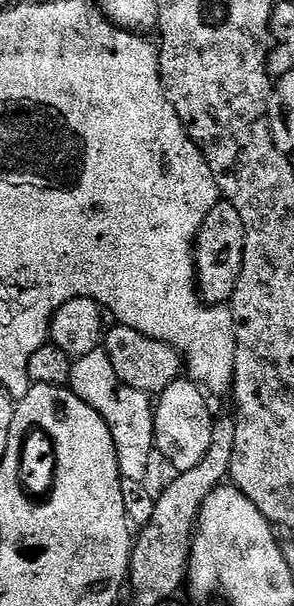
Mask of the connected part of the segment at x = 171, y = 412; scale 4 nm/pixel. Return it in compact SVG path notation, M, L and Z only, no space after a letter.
M180 377L168 385L162 394L157 396L154 408L154 442L157 450L174 466L175 472L192 469L208 453L208 445L212 445L212 429L216 418L210 412L211 400L207 392L195 380Z

